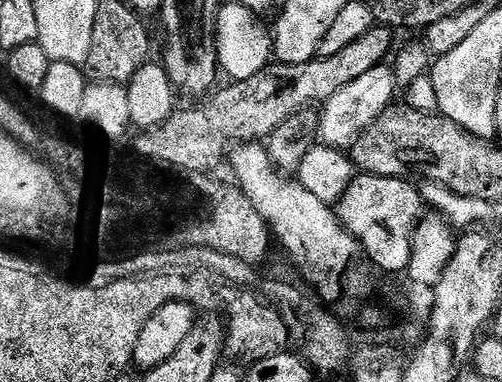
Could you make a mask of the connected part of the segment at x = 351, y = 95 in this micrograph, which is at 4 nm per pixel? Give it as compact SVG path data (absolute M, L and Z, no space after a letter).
M381 64L363 73L362 77L345 85L343 89L331 97L323 105L320 112L320 127L318 138L326 147L337 150L348 150L364 135L366 129L392 106L394 95L398 92L396 72L392 66Z

